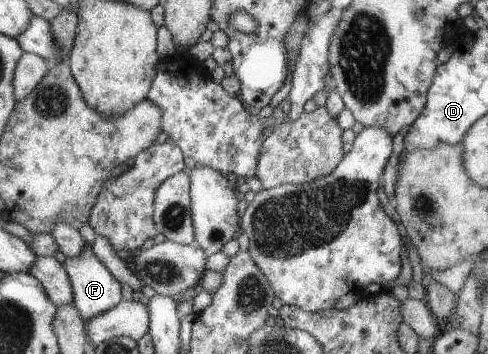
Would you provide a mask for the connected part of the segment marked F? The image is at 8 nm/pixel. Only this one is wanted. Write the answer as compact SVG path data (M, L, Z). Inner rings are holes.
M85 242L82 252L78 256L66 257L62 264L71 284L73 300L71 304L79 312L83 322L104 313L105 310L113 309L121 301L119 282L98 260L98 257L92 252L90 244Z

